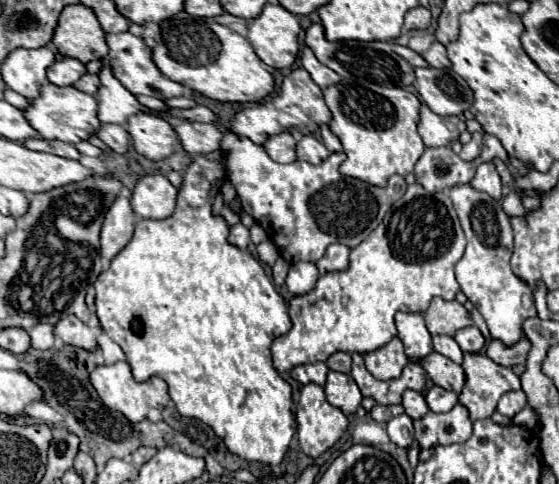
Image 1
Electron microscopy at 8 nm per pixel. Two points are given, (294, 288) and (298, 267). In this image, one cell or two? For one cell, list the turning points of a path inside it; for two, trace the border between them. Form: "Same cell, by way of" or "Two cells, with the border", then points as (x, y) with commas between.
Same cell, by way of (301, 281), (306, 275)

